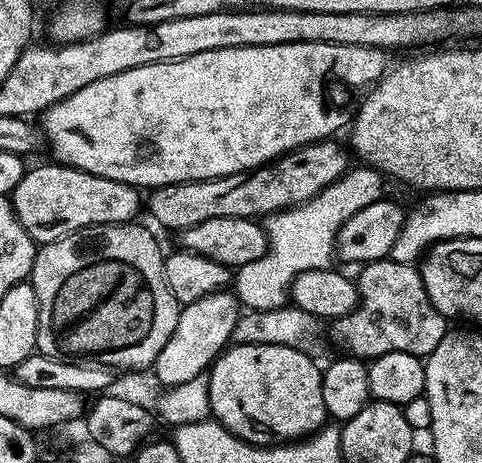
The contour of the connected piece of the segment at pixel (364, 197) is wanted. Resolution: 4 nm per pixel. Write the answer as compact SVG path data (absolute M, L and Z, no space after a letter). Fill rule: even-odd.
M365 165L357 166L351 166L346 174L340 176L336 182L325 187L320 193L316 193L316 197L312 197L295 207L289 207L283 211L276 211L272 215L265 216L264 226L268 246L264 257L237 268L232 279L232 290L238 296L239 304L243 308L251 311L264 311L285 307L288 303L290 282L297 275L312 269L331 266L332 261L330 261L330 258L332 260L335 258L338 234L344 225L344 221L348 221L348 217L352 217L352 213L360 213L360 209L372 205L377 199L383 198L384 195L384 191L382 191L382 182L384 182L382 172Z

